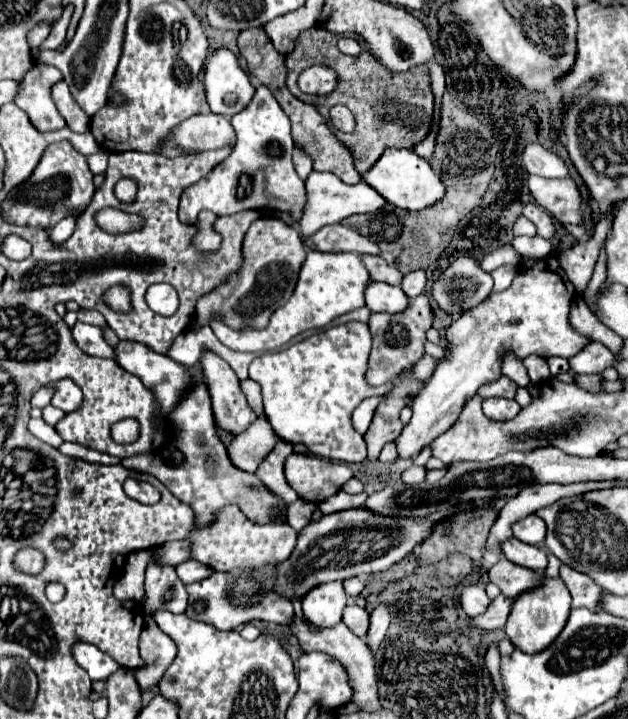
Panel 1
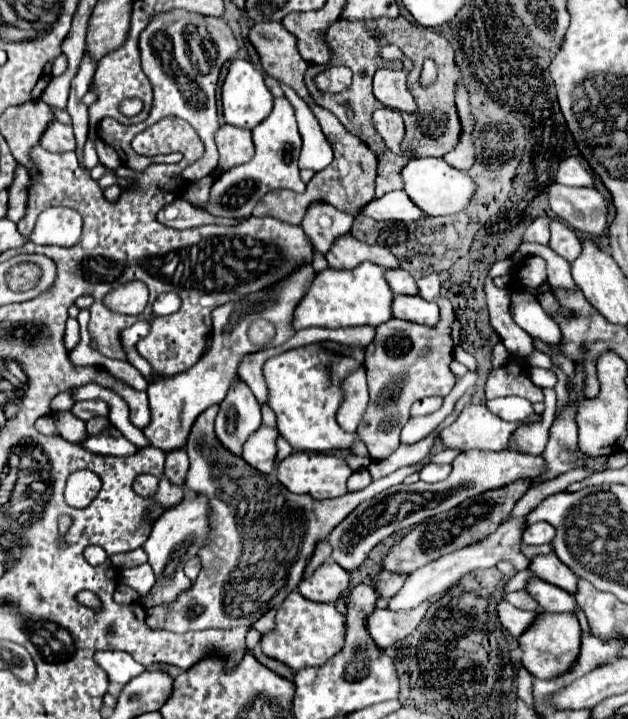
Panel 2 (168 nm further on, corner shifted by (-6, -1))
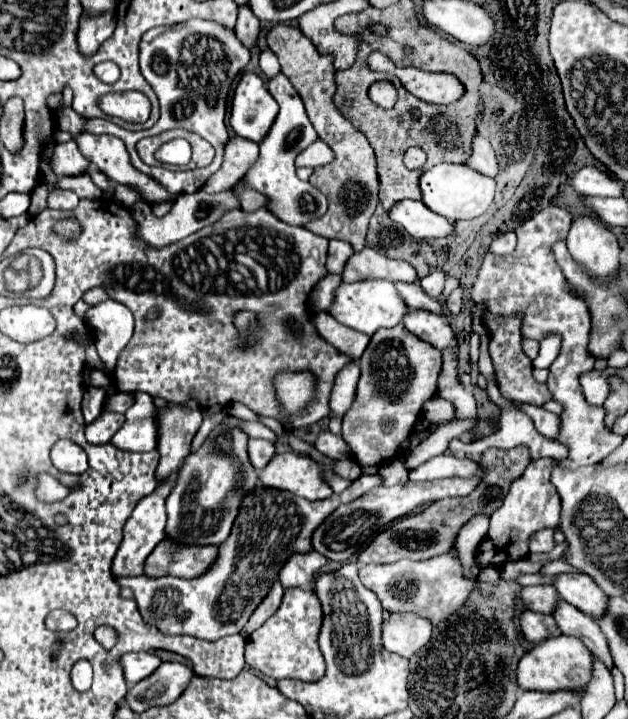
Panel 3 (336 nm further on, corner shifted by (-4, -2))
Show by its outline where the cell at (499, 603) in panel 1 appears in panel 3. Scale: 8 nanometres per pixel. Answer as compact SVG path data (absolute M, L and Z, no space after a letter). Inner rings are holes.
M525 586L521 592L521 602L533 610L533 612L543 612L543 614L553 614L557 608L559 594L553 586Z

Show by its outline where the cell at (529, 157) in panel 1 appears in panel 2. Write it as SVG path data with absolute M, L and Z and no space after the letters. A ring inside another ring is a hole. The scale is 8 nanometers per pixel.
M567 157L559 163L555 171L555 183L571 187L591 187L593 175L575 157Z

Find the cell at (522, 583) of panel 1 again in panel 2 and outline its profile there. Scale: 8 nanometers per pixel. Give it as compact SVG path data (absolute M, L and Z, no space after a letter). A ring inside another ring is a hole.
M529 577L525 591L531 593L531 597L535 597L535 601L543 611L551 611L551 613L575 611L575 599L569 593L563 593L563 589L559 589L557 585L539 581L539 577Z

